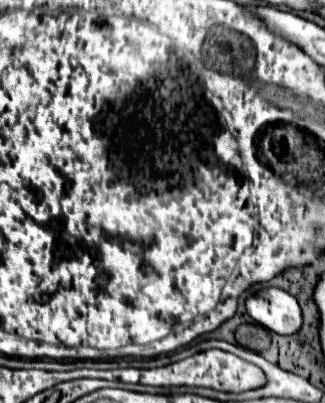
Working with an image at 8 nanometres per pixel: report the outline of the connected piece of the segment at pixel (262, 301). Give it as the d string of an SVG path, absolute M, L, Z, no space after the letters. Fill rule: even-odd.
M263 288L245 302L249 316L263 328L291 336L301 330L303 316L297 300L279 288Z

